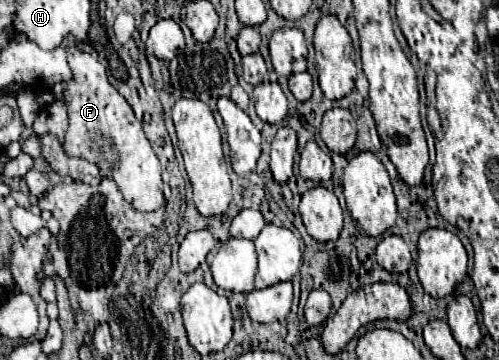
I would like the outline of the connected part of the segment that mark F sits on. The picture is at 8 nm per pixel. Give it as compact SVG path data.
M69 34L63 41L67 49L67 61L73 71L73 77L55 87L57 99L63 99L67 105L69 129L65 135L65 151L71 157L85 157L95 163L103 177L111 175L119 185L123 197L137 211L155 211L163 207L163 181L161 181L161 163L147 141L141 123L137 121L129 103L121 93L107 81L105 67L89 53L79 51L74 37Z

